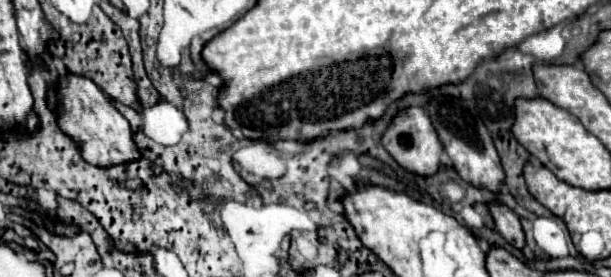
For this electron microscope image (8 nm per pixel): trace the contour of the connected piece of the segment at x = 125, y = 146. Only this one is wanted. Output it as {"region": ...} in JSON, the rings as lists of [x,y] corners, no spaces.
{"region":[[[68,74],[60,78],[60,92],[50,92],[48,100],[58,112],[58,124],[66,134],[78,138],[82,144],[82,158],[100,168],[110,168],[116,164],[128,164],[142,158],[134,138],[130,122],[114,108],[112,100],[88,78]]]}

